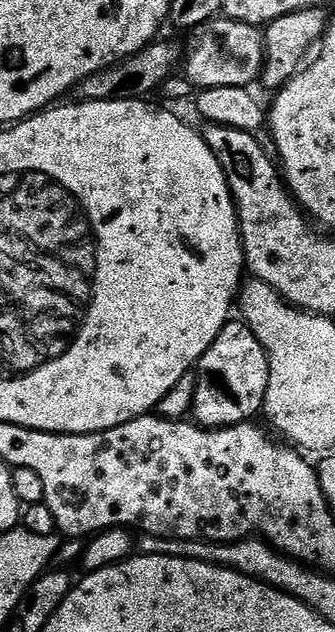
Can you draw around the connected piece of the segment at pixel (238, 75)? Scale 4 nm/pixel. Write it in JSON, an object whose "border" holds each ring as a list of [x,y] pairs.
{"border":[[[217,18],[209,20],[199,29],[196,44],[188,48],[189,85],[197,84],[197,89],[214,86],[238,86],[248,88],[261,79],[266,63],[266,36],[257,25],[243,24],[237,20]]]}

